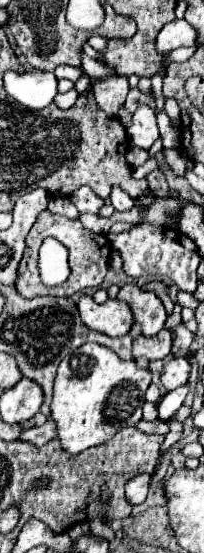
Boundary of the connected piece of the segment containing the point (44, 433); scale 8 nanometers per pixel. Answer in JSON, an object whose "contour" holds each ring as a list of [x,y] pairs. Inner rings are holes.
{"contour":[[[47,419],[47,423],[45,423],[45,425],[41,425],[41,427],[23,429],[23,433],[21,433],[21,437],[19,437],[19,439],[23,439],[23,441],[29,441],[29,443],[33,443],[33,445],[41,447],[41,445],[45,445],[47,441],[51,441],[51,439],[55,439],[55,437],[57,437],[55,421]]]}

